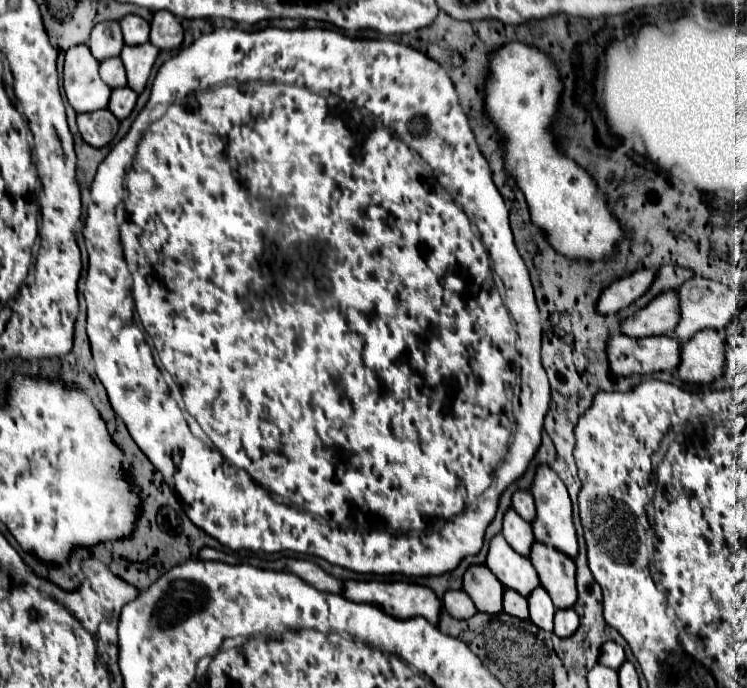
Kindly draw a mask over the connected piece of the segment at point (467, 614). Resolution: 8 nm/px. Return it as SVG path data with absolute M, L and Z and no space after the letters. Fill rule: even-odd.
M447 590L443 596L443 606L453 618L459 620L467 620L477 612L473 600L463 590Z

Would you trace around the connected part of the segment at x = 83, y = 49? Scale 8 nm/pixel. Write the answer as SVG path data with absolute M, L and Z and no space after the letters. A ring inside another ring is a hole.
M77 44L65 54L63 86L69 104L77 114L107 108L111 88L99 78L99 60L87 44Z

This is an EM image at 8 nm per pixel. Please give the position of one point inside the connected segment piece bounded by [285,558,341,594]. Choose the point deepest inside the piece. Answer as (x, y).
(308, 571)

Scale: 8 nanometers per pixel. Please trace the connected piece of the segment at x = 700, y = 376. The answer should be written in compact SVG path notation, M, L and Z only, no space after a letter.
M715 329L701 330L683 344L677 376L685 382L707 384L725 372L727 336Z

